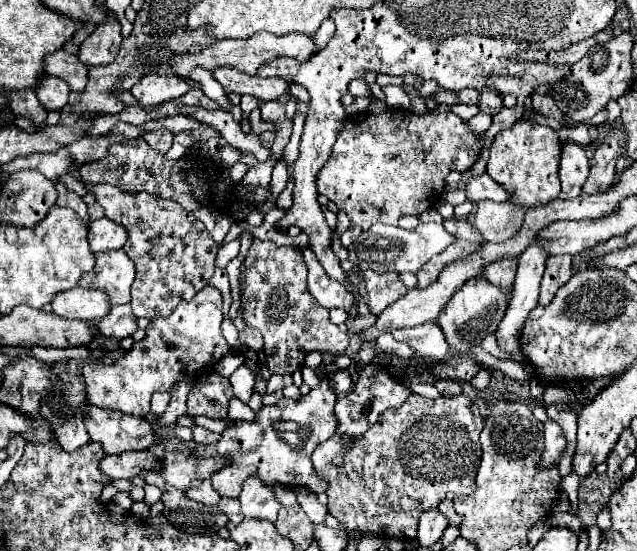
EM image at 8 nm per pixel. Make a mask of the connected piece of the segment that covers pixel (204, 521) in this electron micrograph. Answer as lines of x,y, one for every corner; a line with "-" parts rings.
163,479
161,482
161,486
159,484
151,484
155,485
163,491
163,496
161,496
161,502
165,504
165,516
167,516
167,520
177,528
177,530
183,530
183,532
191,532
191,534
201,534
201,532
219,532
221,528
225,528
227,524
229,524
229,518
223,514
223,510
219,508
219,506
207,506
207,504
201,504
201,502
195,502
195,500
191,500
191,498
187,498
185,496
185,492
183,490
177,490
177,488
173,488
171,484
167,484

